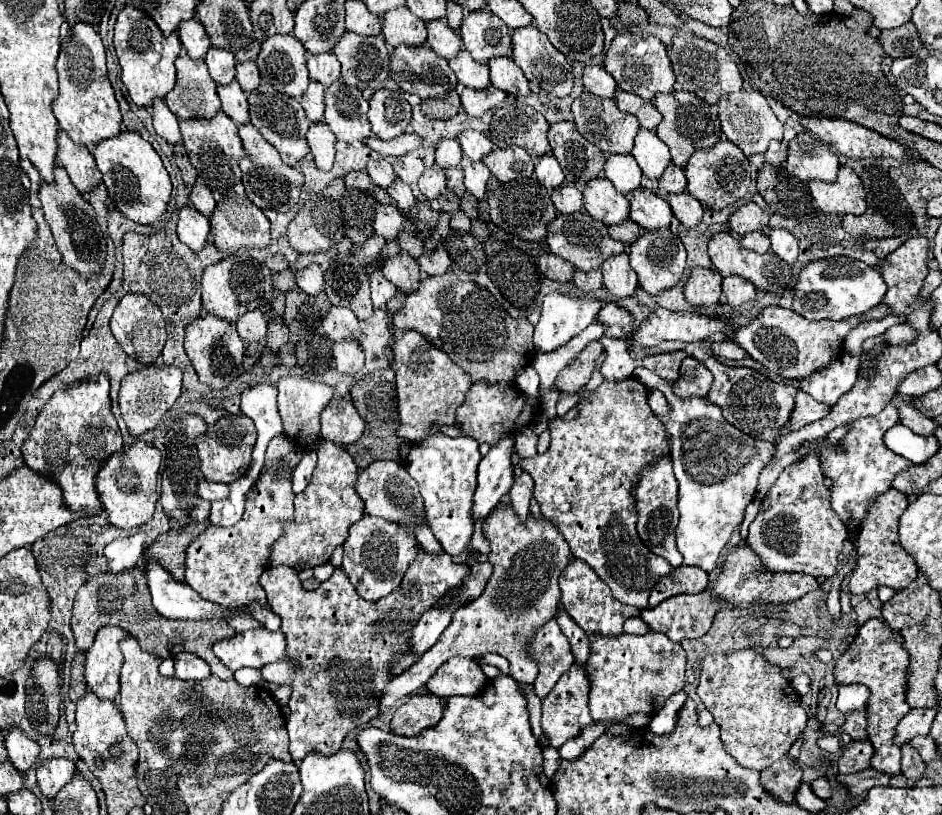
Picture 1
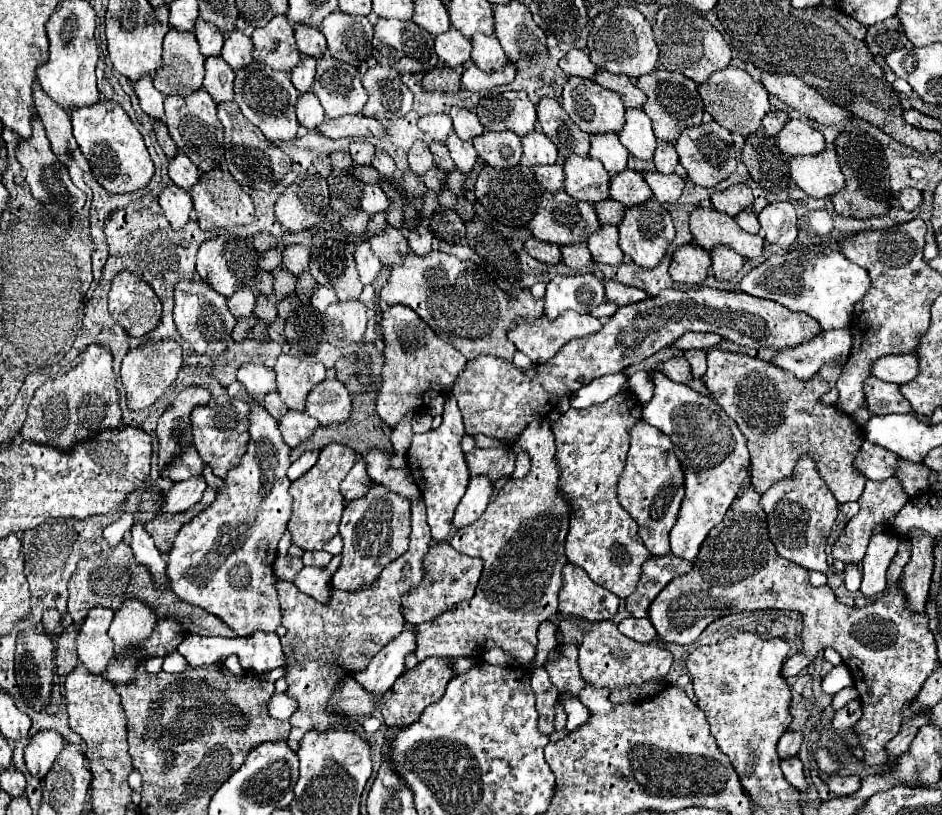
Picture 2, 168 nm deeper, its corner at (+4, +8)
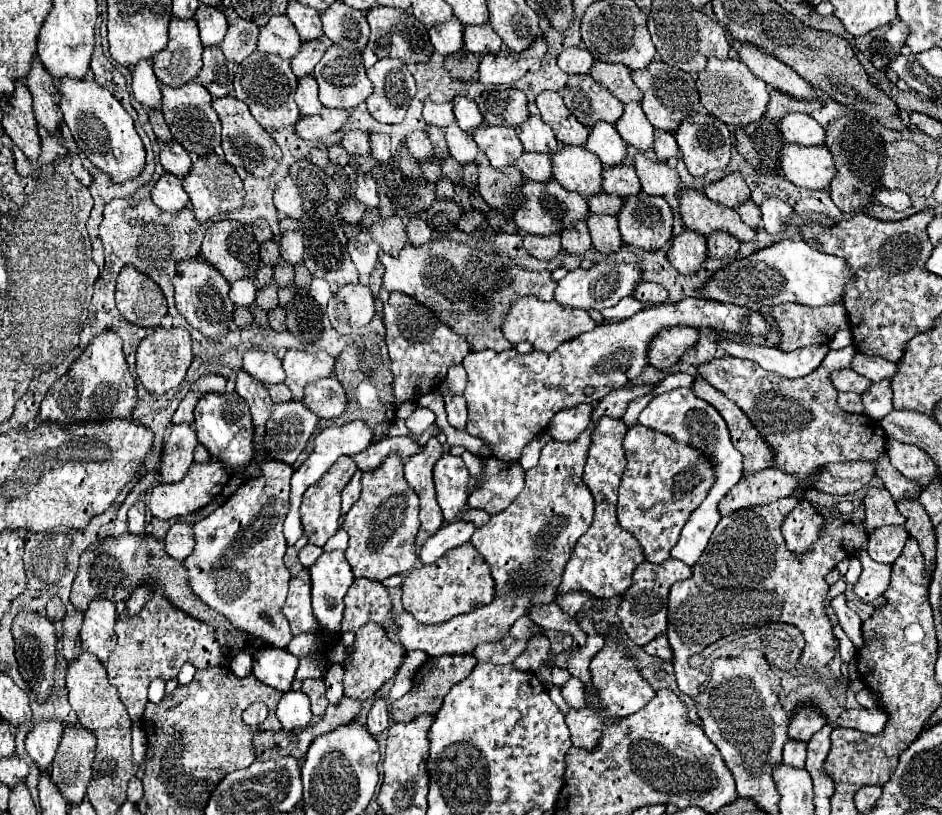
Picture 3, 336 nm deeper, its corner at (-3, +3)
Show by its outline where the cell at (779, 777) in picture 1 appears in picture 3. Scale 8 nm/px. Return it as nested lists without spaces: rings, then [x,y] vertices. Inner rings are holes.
[[[812,706],[800,708],[800,712],[790,718],[788,738],[808,742],[824,724],[826,724],[826,720],[818,714],[818,710],[814,710]]]

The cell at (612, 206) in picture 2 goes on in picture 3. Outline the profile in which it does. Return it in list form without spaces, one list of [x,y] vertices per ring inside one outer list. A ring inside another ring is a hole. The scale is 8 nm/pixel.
[[[598,194],[592,198],[586,198],[590,212],[592,214],[608,214],[608,216],[618,216],[620,214],[620,206],[622,206],[622,198],[616,198],[614,194]]]

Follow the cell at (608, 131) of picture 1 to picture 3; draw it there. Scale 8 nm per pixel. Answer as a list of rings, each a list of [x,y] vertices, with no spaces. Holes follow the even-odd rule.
[[[574,74],[568,78],[564,88],[566,108],[586,126],[592,128],[596,122],[616,124],[622,118],[624,104],[614,98],[604,86],[592,80],[592,76]]]

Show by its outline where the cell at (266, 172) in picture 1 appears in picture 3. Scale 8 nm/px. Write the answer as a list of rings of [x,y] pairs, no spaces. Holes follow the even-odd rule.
[[[224,96],[214,100],[212,108],[218,112],[218,118],[222,122],[222,148],[226,154],[226,162],[234,168],[244,168],[256,178],[270,178],[282,160],[282,150],[274,142],[274,138],[252,118],[248,106],[232,96]]]

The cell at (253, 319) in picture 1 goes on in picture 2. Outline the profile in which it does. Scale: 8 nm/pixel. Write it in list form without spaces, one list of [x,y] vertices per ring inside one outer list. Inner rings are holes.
[[[237,289],[233,297],[227,299],[227,307],[233,313],[233,317],[249,317],[255,307],[255,295],[249,289]]]

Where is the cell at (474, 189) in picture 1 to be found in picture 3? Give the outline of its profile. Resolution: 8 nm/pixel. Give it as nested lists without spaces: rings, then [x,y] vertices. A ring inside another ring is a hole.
[[[456,122],[446,128],[446,142],[448,142],[450,154],[452,154],[460,164],[470,164],[470,162],[476,160],[478,146],[476,146],[472,134],[460,130],[460,126],[458,126]]]

